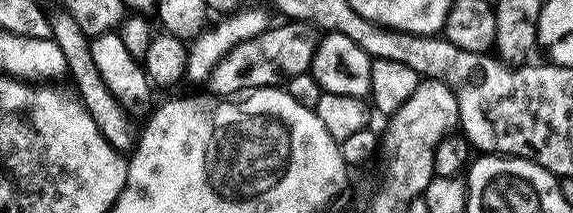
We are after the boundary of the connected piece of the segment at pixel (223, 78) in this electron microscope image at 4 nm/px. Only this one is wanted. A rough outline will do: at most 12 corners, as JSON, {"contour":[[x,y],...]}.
{"contour":[[291,19],[226,53],[207,85],[219,99],[310,70],[320,30]]}

